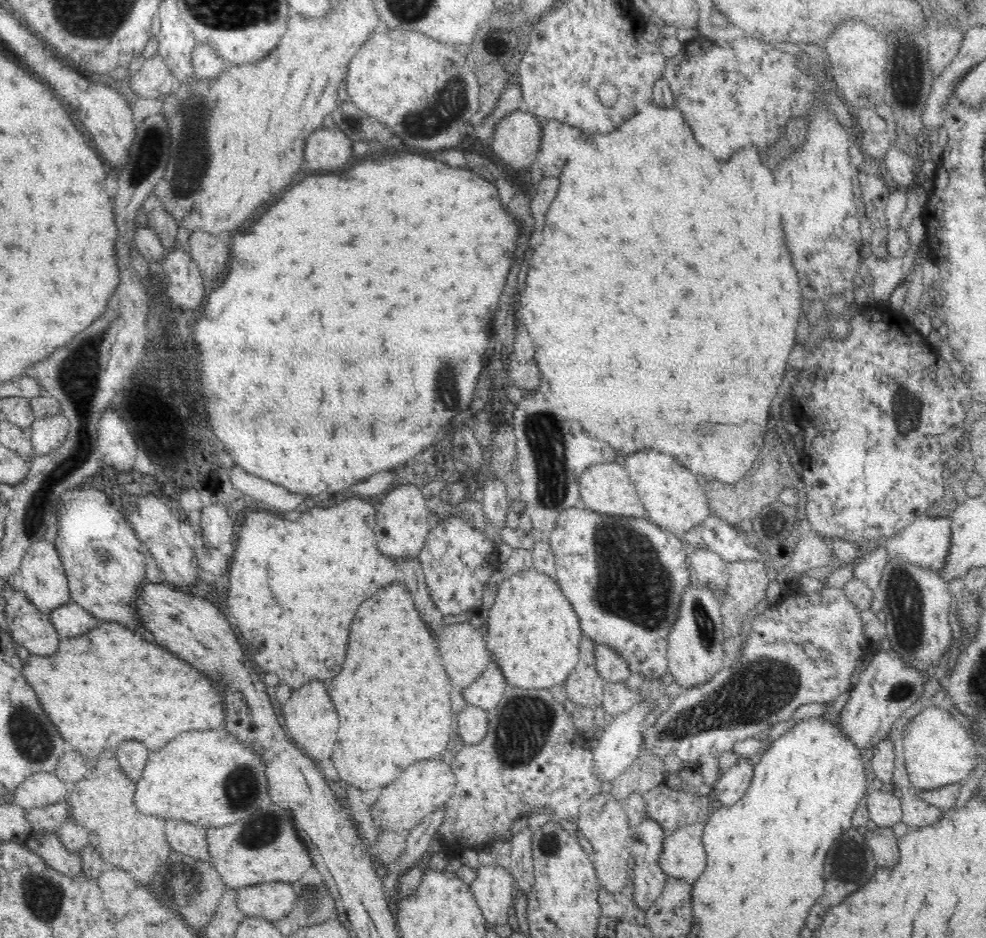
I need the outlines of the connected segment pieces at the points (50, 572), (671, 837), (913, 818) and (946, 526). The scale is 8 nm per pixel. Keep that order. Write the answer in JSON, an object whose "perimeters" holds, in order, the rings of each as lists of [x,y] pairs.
{"perimeters":[[[[51,537],[32,542],[24,552],[20,568],[17,571],[19,588],[27,599],[44,613],[54,612],[56,608],[73,602],[65,575],[65,568]]],[[[701,818],[690,824],[667,829],[660,867],[664,874],[694,882],[706,868],[706,852],[702,843],[704,822]]],[[[902,792],[900,799],[903,812],[901,824],[908,829],[934,824],[941,816],[941,810],[922,800],[915,792]]],[[[920,515],[914,522],[908,524],[873,551],[879,565],[898,557],[912,565],[924,567],[930,570],[944,568],[946,556],[952,546],[952,531],[950,531],[950,516]]]]}

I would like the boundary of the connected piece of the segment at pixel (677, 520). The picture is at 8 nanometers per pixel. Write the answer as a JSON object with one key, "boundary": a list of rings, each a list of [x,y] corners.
{"boundary":[[[642,450],[626,458],[626,468],[642,498],[648,519],[656,526],[674,534],[678,532],[678,536],[683,537],[710,515],[709,502],[700,484],[696,482],[694,474],[676,462],[676,458],[668,458],[656,450]]]}

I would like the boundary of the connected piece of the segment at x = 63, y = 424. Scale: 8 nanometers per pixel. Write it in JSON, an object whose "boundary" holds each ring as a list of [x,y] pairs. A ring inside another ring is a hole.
{"boundary":[[[62,414],[34,419],[27,427],[30,444],[35,452],[54,450],[67,436],[68,419]]]}

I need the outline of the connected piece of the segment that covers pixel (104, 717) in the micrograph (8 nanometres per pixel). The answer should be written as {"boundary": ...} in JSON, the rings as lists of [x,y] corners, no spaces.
{"boundary":[[[116,622],[100,624],[84,636],[60,637],[58,644],[60,652],[56,652],[54,658],[26,653],[24,656],[32,658],[24,666],[24,676],[36,690],[42,708],[52,724],[60,730],[62,738],[72,748],[78,748],[84,756],[98,756],[102,750],[114,748],[122,740],[140,740],[150,750],[156,750],[168,744],[168,740],[176,738],[180,732],[214,730],[224,726],[226,718],[220,718],[224,712],[224,700],[214,682],[194,666],[172,656],[168,650],[144,640],[140,634],[134,634],[132,629]]]}

